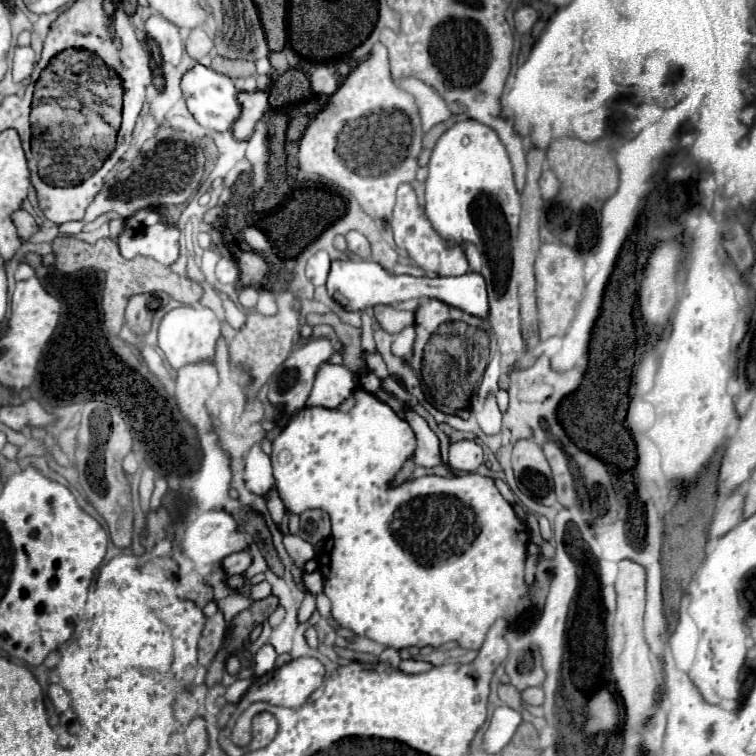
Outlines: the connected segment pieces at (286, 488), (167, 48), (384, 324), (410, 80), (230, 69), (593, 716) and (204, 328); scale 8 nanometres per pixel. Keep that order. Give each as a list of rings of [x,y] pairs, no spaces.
[[[355,389],[355,407],[347,413],[339,409],[325,409],[325,407],[303,407],[301,411],[293,413],[289,417],[289,423],[281,429],[281,433],[273,439],[273,453],[271,453],[271,463],[273,463],[273,475],[277,481],[277,491],[281,501],[285,503],[289,513],[301,513],[305,509],[323,509],[331,517],[331,537],[325,543],[323,551],[319,553],[319,571],[325,577],[325,595],[331,601],[331,615],[333,619],[345,627],[351,629],[355,635],[369,637],[385,647],[393,649],[403,649],[403,647],[439,647],[449,641],[457,641],[465,649],[481,649],[485,633],[489,627],[505,617],[511,619],[517,615],[517,609],[525,603],[531,601],[533,597],[533,585],[527,585],[525,581],[525,549],[529,543],[529,533],[527,527],[517,519],[513,507],[509,501],[503,499],[499,493],[495,479],[487,475],[477,475],[477,473],[467,473],[467,475],[451,475],[451,477],[439,477],[439,475],[425,475],[419,479],[407,479],[403,485],[393,487],[391,481],[401,469],[403,461],[409,459],[415,451],[415,433],[409,427],[407,421],[399,419],[397,413],[381,403],[375,395],[365,393],[365,389]]]
[[[151,15],[145,23],[145,31],[149,37],[153,37],[159,43],[163,61],[171,65],[179,65],[183,55],[183,41],[181,41],[179,27],[175,27],[161,15]]]
[[[377,305],[375,319],[383,331],[395,335],[405,327],[413,325],[413,311],[399,311],[399,309],[393,309],[391,305]]]
[[[405,77],[399,81],[399,85],[401,85],[401,89],[405,89],[407,93],[411,93],[415,97],[425,131],[429,131],[433,125],[447,121],[451,117],[451,111],[449,111],[445,99],[433,87],[425,85],[423,81],[419,81],[415,77]]]
[[[215,57],[215,59],[213,59],[213,69],[219,71],[219,73],[223,73],[223,75],[229,75],[231,79],[257,75],[255,65],[253,65],[251,61],[229,61],[229,59]]]
[[[607,689],[597,691],[589,701],[587,717],[589,717],[589,721],[585,723],[587,737],[593,737],[597,731],[613,731],[619,721],[615,697]]]
[[[191,305],[175,307],[169,313],[165,313],[159,325],[159,349],[165,353],[173,369],[179,369],[189,363],[213,361],[219,337],[221,337],[221,321],[207,307],[191,307]]]

